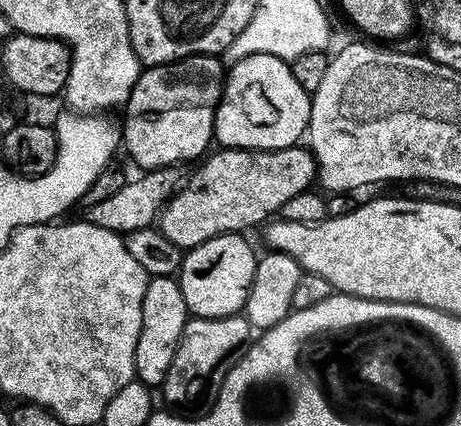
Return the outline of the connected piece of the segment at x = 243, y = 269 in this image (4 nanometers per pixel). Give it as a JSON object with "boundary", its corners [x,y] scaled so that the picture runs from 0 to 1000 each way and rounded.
{"boundary":[[[527,547],[475,549],[464,554],[464,563],[447,563],[401,594],[386,636],[386,660],[395,676],[395,695],[408,716],[410,739],[430,746],[499,746],[527,730],[542,667],[551,657],[551,629],[560,603],[557,589],[547,589],[544,573],[529,559],[536,556]]]}

